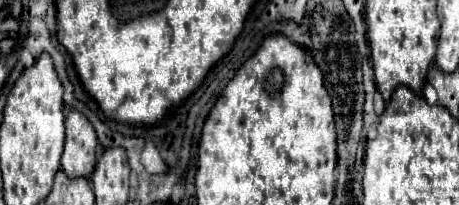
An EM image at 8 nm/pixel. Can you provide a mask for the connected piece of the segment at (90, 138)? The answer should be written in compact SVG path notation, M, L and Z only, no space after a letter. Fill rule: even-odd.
M76 108L66 112L66 144L62 152L62 170L68 178L90 176L96 164L96 132L88 118Z

